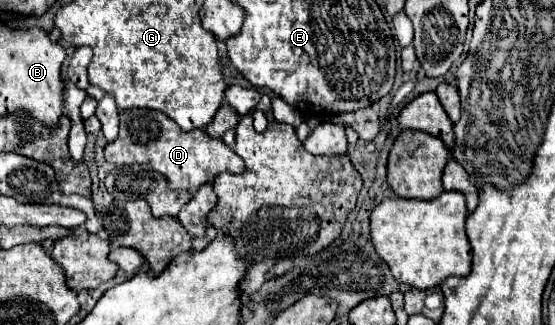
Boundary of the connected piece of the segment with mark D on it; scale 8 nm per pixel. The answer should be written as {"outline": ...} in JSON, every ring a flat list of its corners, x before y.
{"outline":[[152,109,120,111,120,133,112,143,106,143,104,157,114,165,148,163,168,177,170,189,188,189,190,193,194,193,204,183,212,183,222,171,244,171,244,161,234,151,230,151,222,139,208,137,204,129,186,133,170,117]]}

